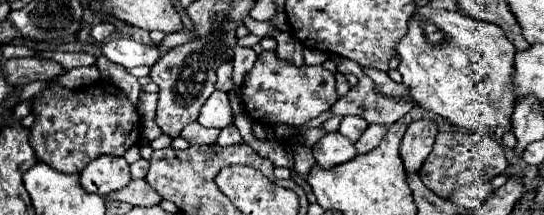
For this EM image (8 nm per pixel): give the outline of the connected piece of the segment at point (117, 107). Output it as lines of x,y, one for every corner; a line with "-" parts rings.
97,80
85,88
63,88
51,84
33,104
35,124
31,126
31,146
39,160
59,172
79,172
87,162
109,154
123,156
127,148
141,142
141,118
137,106
109,80

